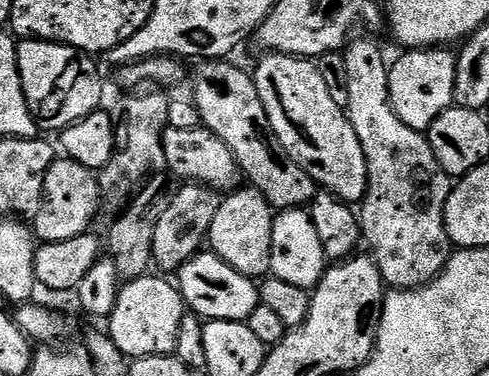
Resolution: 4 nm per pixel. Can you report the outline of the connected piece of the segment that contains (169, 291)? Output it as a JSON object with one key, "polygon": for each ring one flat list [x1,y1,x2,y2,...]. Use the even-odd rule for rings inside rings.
{"polygon":[[149,275,127,282,118,295,112,316,107,318,107,336,124,354,125,358,163,357,176,352,178,327,186,312,184,296,175,284]]}

